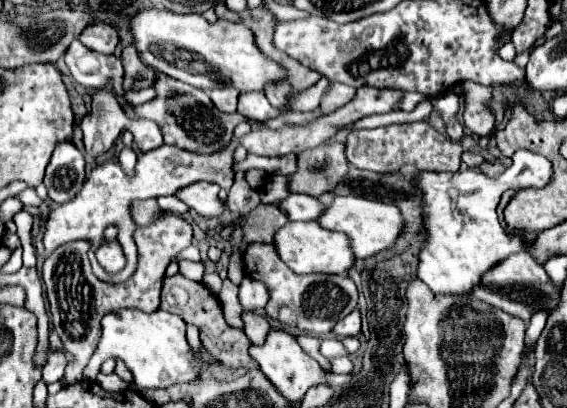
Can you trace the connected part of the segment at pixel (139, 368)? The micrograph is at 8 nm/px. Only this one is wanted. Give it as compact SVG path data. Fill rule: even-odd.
M119 310L105 314L101 320L103 336L101 342L85 366L83 374L89 380L95 380L101 364L107 358L121 358L133 374L133 384L137 392L167 388L177 382L193 382L201 376L203 368L209 364L203 356L193 356L191 346L185 338L185 322L171 312L139 312L139 310Z

